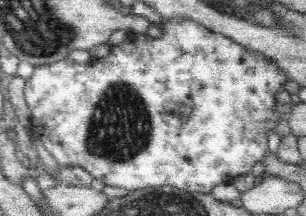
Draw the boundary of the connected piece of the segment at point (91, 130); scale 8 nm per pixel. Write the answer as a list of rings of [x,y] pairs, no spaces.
[[[170,18],[164,20],[163,34],[154,38],[147,33],[130,33],[117,46],[111,46],[108,55],[92,59],[92,62],[74,63],[70,59],[63,59],[57,63],[36,66],[33,75],[26,80],[23,89],[25,101],[31,111],[31,131],[33,137],[38,137],[45,149],[52,155],[58,165],[80,166],[93,175],[93,179],[102,180],[105,185],[122,187],[126,190],[146,190],[146,187],[171,186],[178,190],[210,194],[214,186],[222,183],[233,183],[236,175],[251,173],[252,167],[265,158],[269,153],[268,131],[276,129],[280,117],[276,115],[276,93],[284,91],[284,83],[290,79],[279,66],[269,61],[262,52],[250,50],[230,36],[220,34],[206,28],[206,26],[186,18]]]

